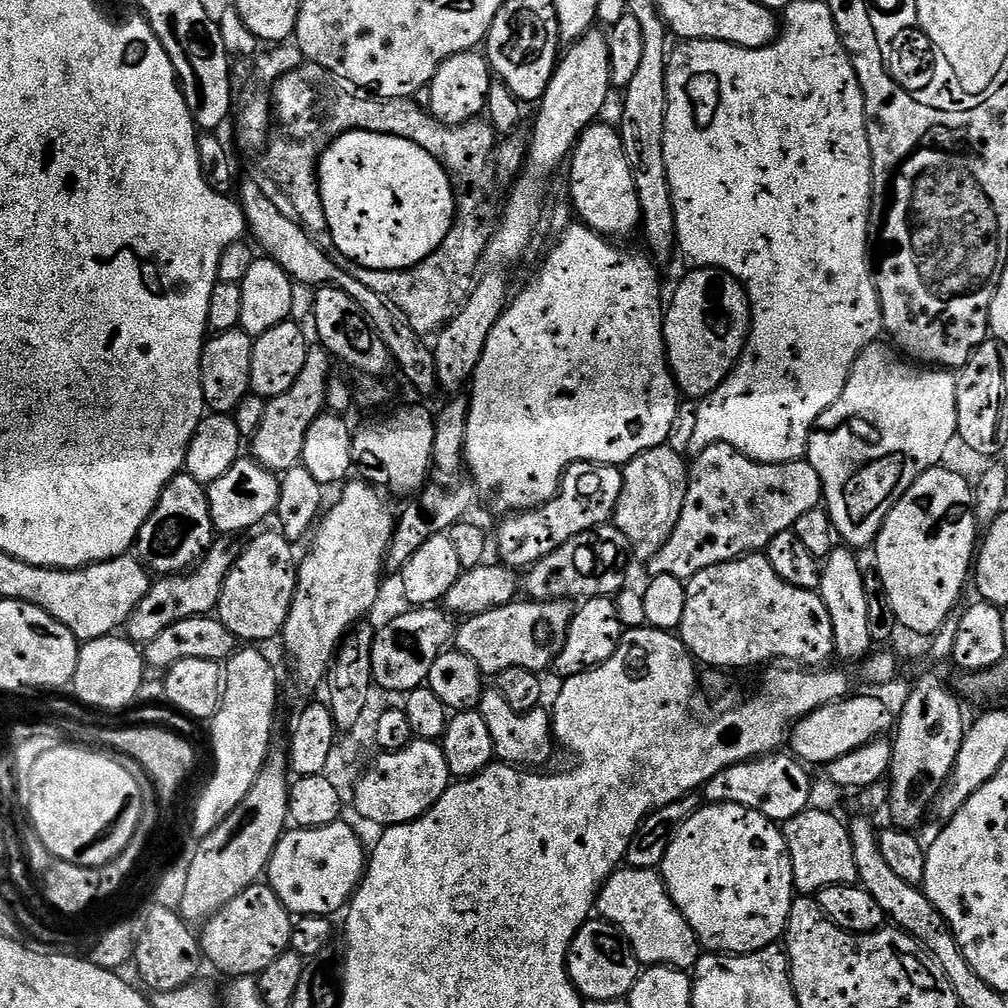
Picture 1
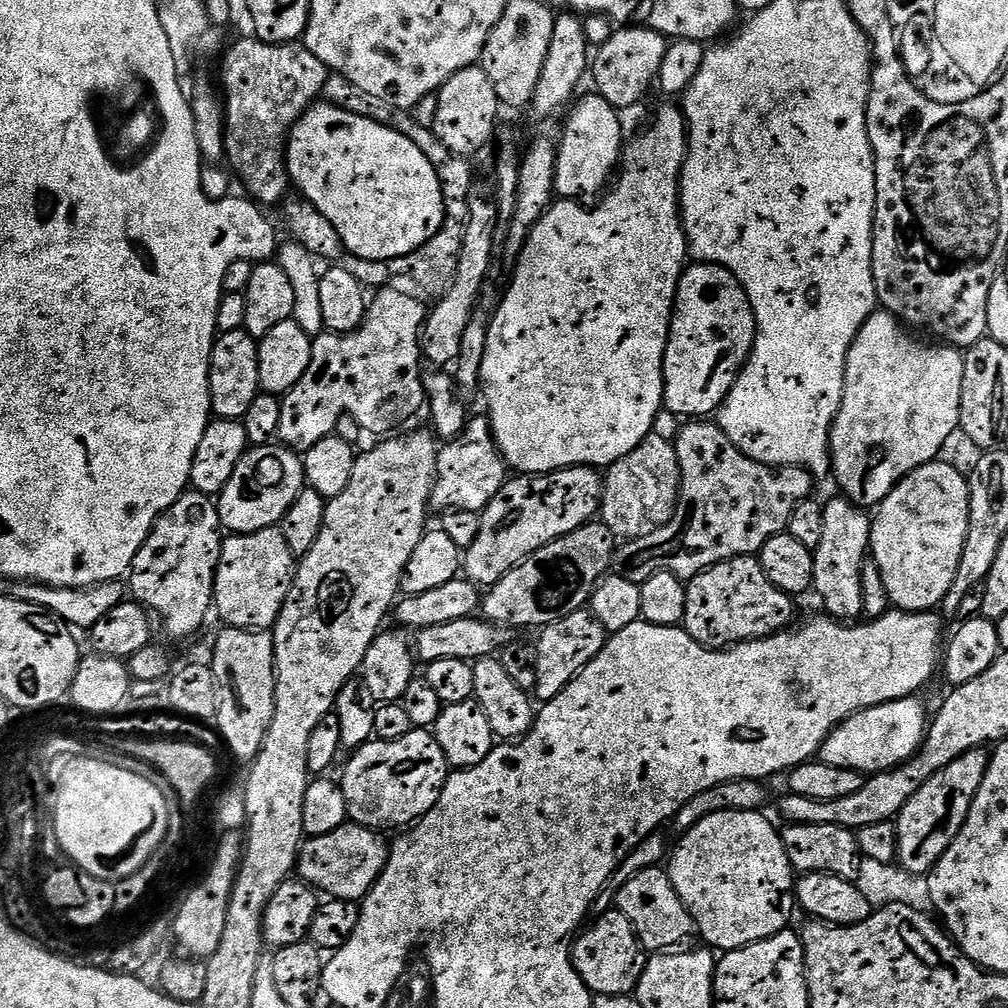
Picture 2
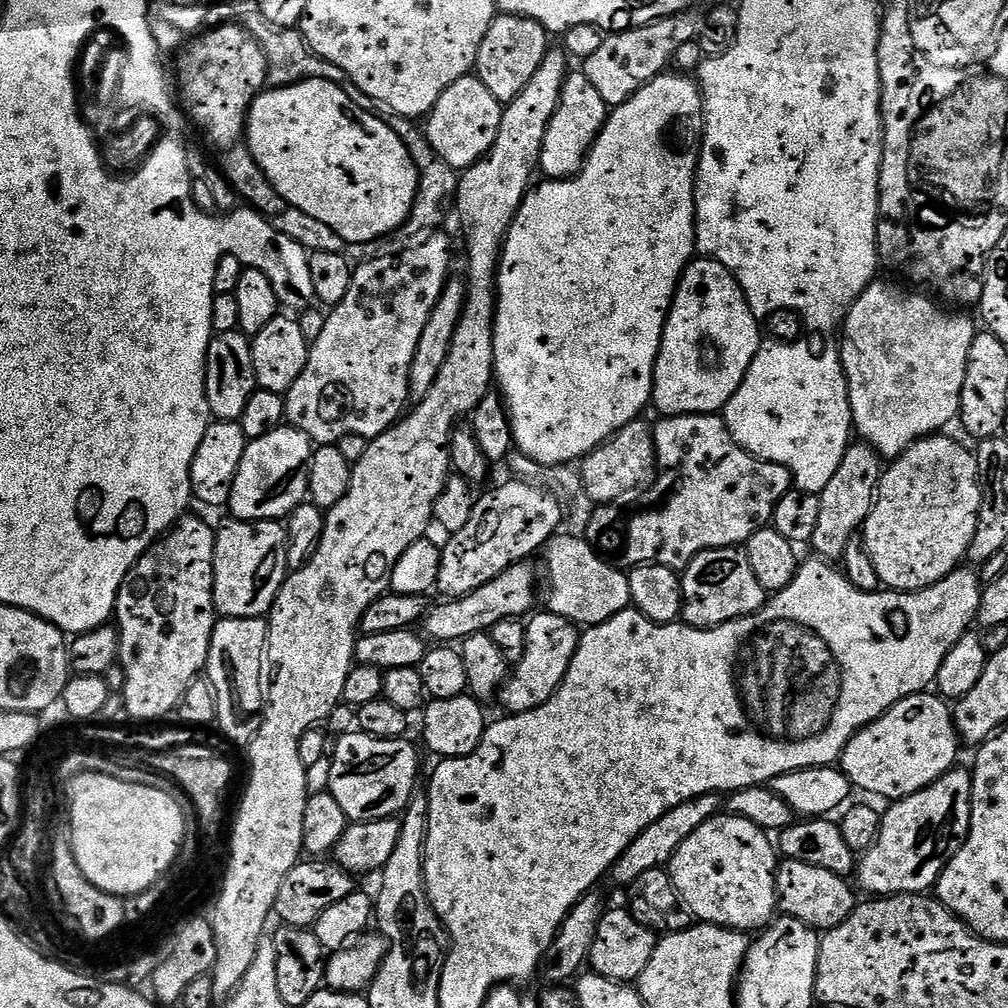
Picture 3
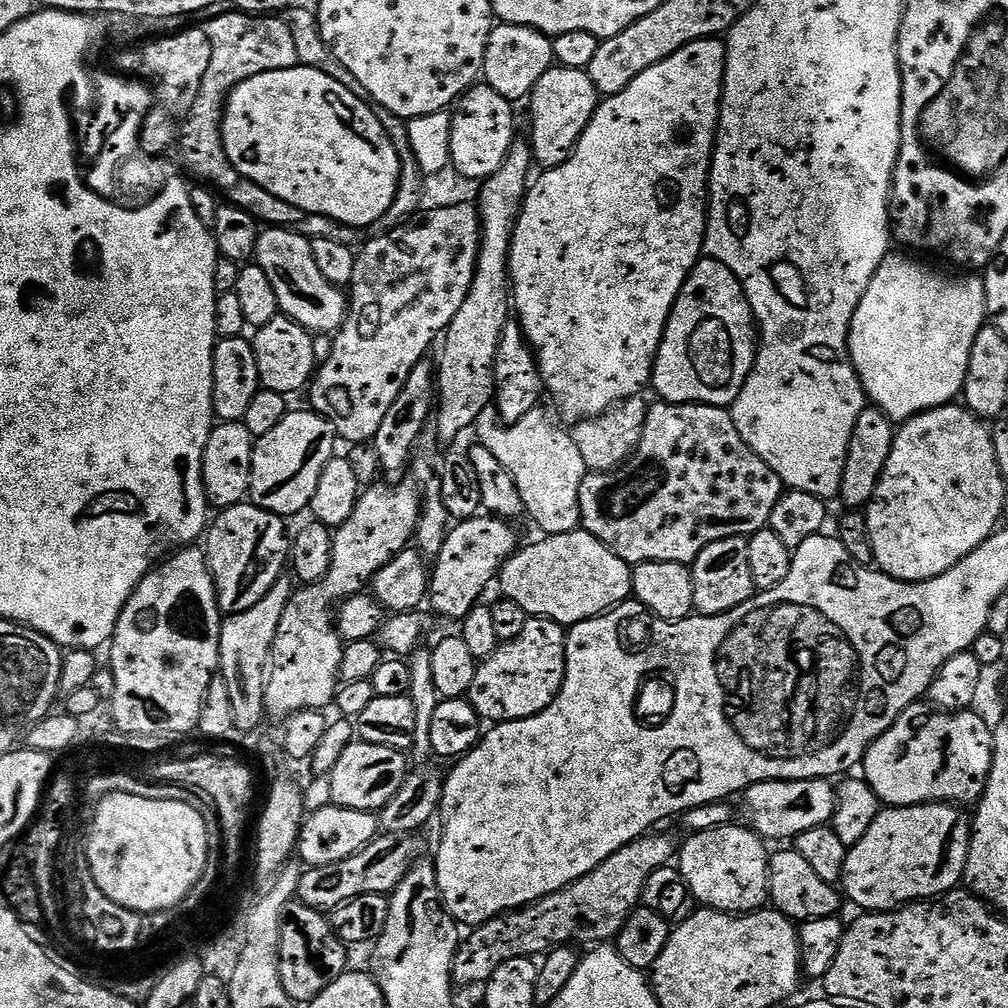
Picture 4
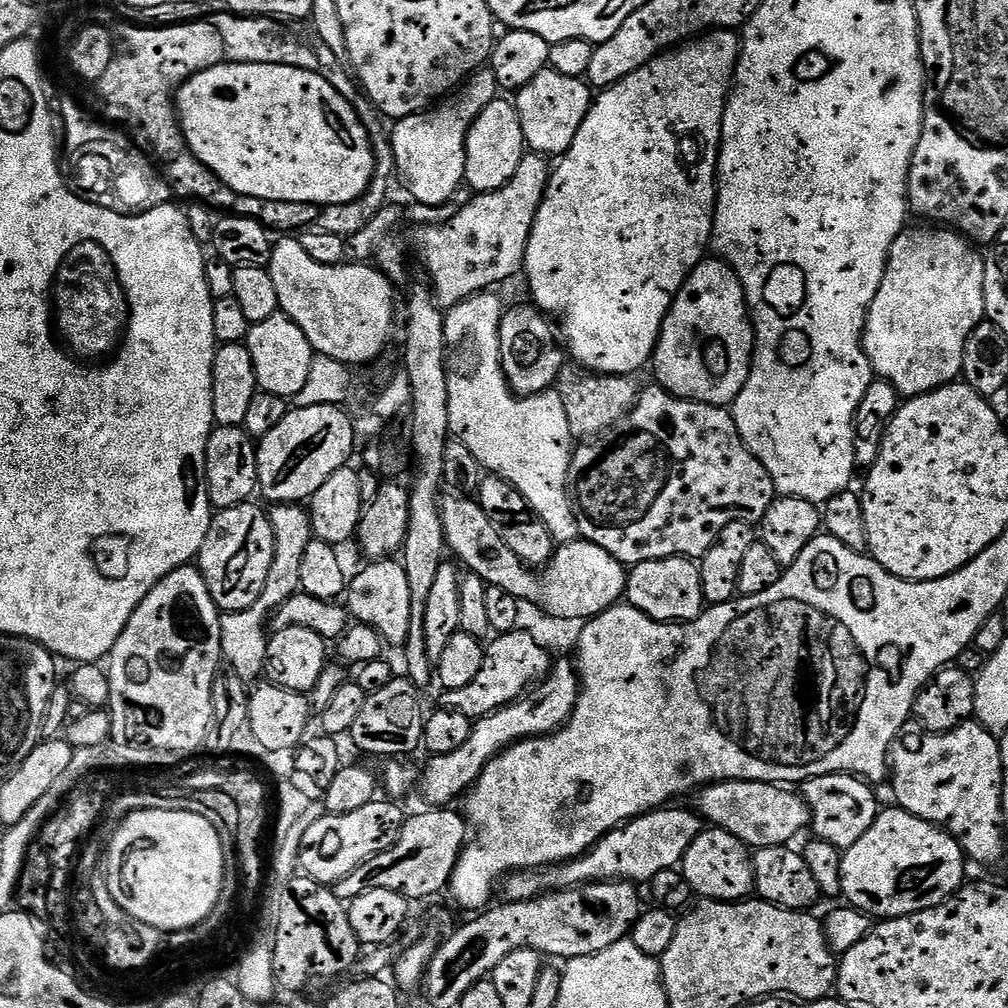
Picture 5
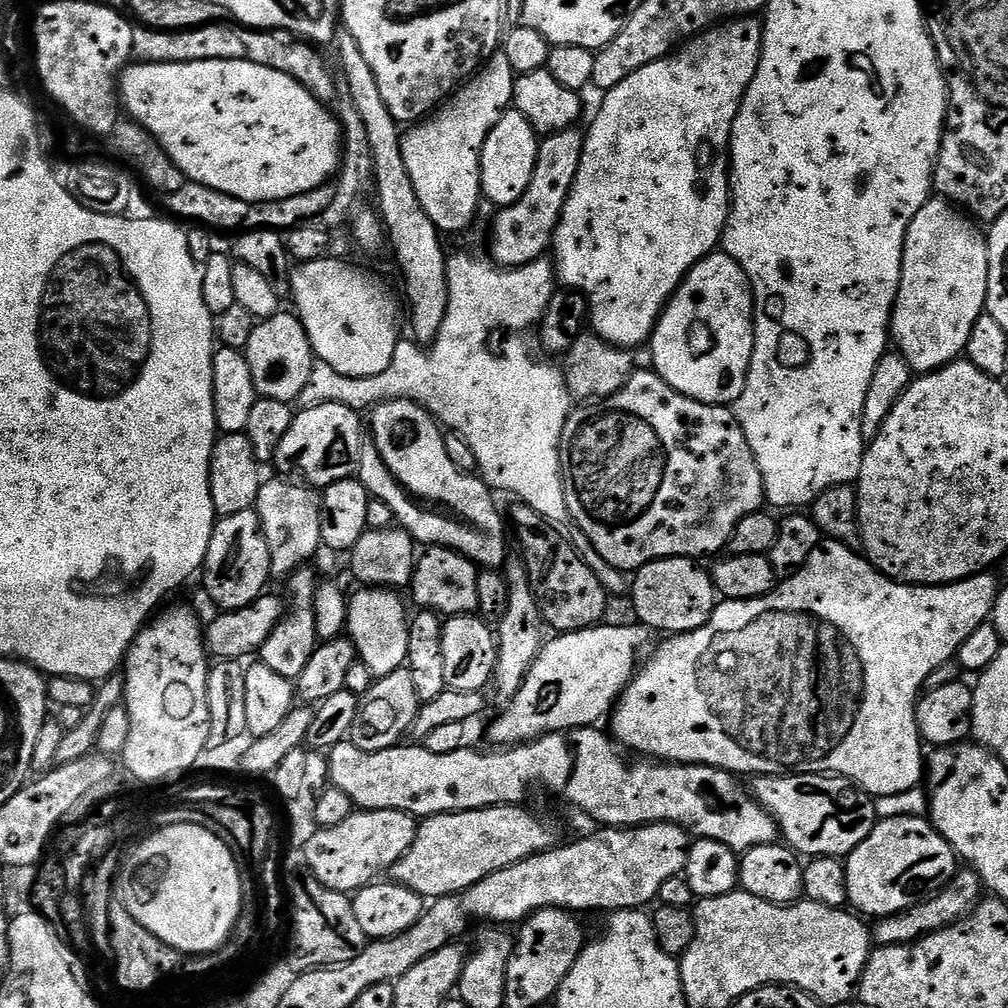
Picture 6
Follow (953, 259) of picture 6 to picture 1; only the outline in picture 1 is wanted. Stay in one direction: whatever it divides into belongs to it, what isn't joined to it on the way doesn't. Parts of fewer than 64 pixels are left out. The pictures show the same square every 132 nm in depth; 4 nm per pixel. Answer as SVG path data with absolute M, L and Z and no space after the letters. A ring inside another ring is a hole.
M884 342L871 344L866 346L866 350L862 350L862 354L858 354L858 358L848 375L846 386L842 390L842 394L838 394L838 402L834 402L834 406L830 406L820 415L815 428L812 429L812 435L808 438L806 459L808 463L814 466L814 470L818 470L818 478L824 487L823 503L834 522L837 537L853 550L861 550L860 548L866 547L867 544L868 547L875 545L876 535L880 533L880 527L884 525L886 514L890 514L892 507L900 501L902 494L906 494L906 490L910 490L910 486L920 477L921 472L937 467L943 461L940 459L947 454L952 440L954 444L957 439L956 376L948 370L933 370L928 366L913 366L907 359L897 355L887 343L885 344Z

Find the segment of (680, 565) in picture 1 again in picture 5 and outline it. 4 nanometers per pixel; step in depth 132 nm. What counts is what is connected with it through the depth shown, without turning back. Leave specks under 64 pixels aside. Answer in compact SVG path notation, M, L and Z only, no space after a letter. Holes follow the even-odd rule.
M651 386L652 388L641 391L638 402L624 419L619 420L607 432L583 441L584 444L575 449L568 471L568 495L572 497L572 508L576 511L576 525L580 527L580 536L583 539L602 546L614 558L618 558L625 566L635 566L651 560L670 560L673 558L703 558L714 546L714 542L730 526L730 522L746 522L759 525L760 519L770 510L772 501L778 493L766 466L758 462L758 458L746 446L740 436L738 426L734 422L731 411L727 407L714 404L699 404L697 400L682 400L672 395L665 388Z

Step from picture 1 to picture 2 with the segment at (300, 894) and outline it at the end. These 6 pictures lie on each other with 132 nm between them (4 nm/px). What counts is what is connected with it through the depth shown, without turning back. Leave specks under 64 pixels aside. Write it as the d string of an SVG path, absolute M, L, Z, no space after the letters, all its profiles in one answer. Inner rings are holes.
M345 822L338 830L330 830L325 836L314 836L303 841L298 857L298 876L309 888L333 900L363 901L368 891L374 887L378 877L384 873L384 864L388 860L389 845L379 831L364 828L361 824Z

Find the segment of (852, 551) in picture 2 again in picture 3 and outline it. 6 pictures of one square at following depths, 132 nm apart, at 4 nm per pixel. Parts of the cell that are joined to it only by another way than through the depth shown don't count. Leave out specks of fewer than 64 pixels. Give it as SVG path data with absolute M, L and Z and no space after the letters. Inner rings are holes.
M863 442L849 443L844 451L842 462L834 473L834 478L826 486L826 490L818 493L820 505L818 506L818 526L814 530L814 538L810 541L817 557L829 562L841 559L846 550L846 542L863 529L872 506L876 502L876 490L882 475L882 457L871 444Z

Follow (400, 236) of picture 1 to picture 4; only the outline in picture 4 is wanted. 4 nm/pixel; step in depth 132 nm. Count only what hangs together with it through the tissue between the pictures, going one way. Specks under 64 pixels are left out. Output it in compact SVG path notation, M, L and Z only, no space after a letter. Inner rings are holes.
M297 66L286 70L274 70L266 74L254 74L254 78L246 78L246 82L242 82L232 89L228 96L220 128L226 158L233 164L238 176L258 185L262 190L269 191L274 198L280 199L283 203L289 203L290 206L296 207L303 214L325 216L331 220L336 220L340 224L350 226L354 230L368 228L371 224L376 226L379 225L380 219L386 214L386 210L390 210L396 192L400 189L401 156L394 150L386 130L382 130L382 122L378 122L378 118L374 118L371 107L365 101L354 98L350 94L350 90L346 90L346 86L334 82L334 78L330 78L330 74L326 74L322 70Z

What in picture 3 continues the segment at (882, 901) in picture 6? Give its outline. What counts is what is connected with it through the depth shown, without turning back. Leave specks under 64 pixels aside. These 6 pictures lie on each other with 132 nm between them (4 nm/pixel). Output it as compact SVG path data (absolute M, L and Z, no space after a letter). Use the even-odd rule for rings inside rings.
M966 767L952 768L942 778L938 778L921 792L910 794L905 800L897 800L891 805L889 812L883 813L880 821L880 833L872 847L863 852L858 860L858 876L860 884L873 897L903 896L905 894L924 894L935 889L936 879L942 870L958 854L958 850L966 842L970 830L970 814L972 813L972 773Z

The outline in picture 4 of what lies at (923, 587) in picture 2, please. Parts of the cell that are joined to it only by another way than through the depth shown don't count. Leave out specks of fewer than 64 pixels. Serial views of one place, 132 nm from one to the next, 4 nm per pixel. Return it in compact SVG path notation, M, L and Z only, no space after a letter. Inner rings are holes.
M953 402L903 421L892 443L882 478L866 506L875 567L907 584L946 574L946 570L982 546L982 542L997 531L1000 515L1004 512L1004 492L1006 485L1000 478L992 448L992 433L980 417Z

